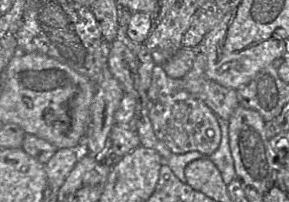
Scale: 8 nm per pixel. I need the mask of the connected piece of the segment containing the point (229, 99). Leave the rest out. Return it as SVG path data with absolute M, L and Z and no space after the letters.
M197 51L192 68L181 79L184 88L202 100L216 115L226 121L240 105L237 91L209 79L205 73L206 56Z

